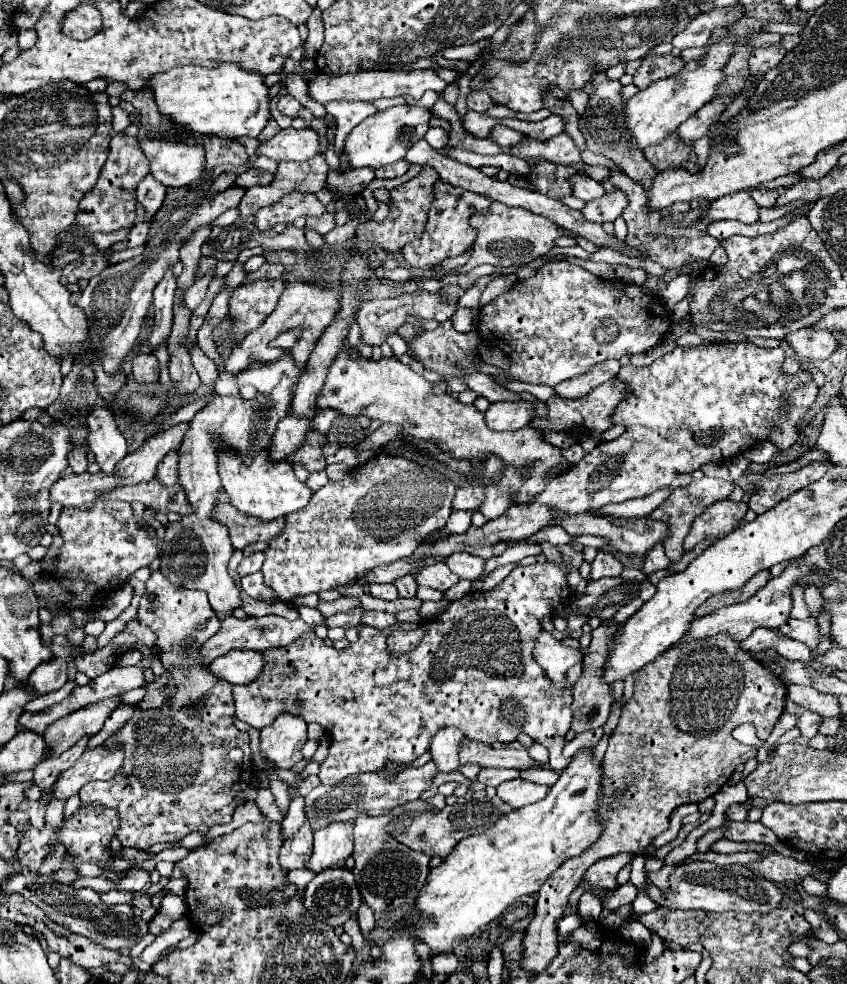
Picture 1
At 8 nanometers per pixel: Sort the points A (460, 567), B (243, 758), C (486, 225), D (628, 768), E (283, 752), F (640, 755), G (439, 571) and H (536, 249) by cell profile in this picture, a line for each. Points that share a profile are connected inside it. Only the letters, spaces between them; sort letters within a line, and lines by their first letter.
A
B
C H
D F
E
G

